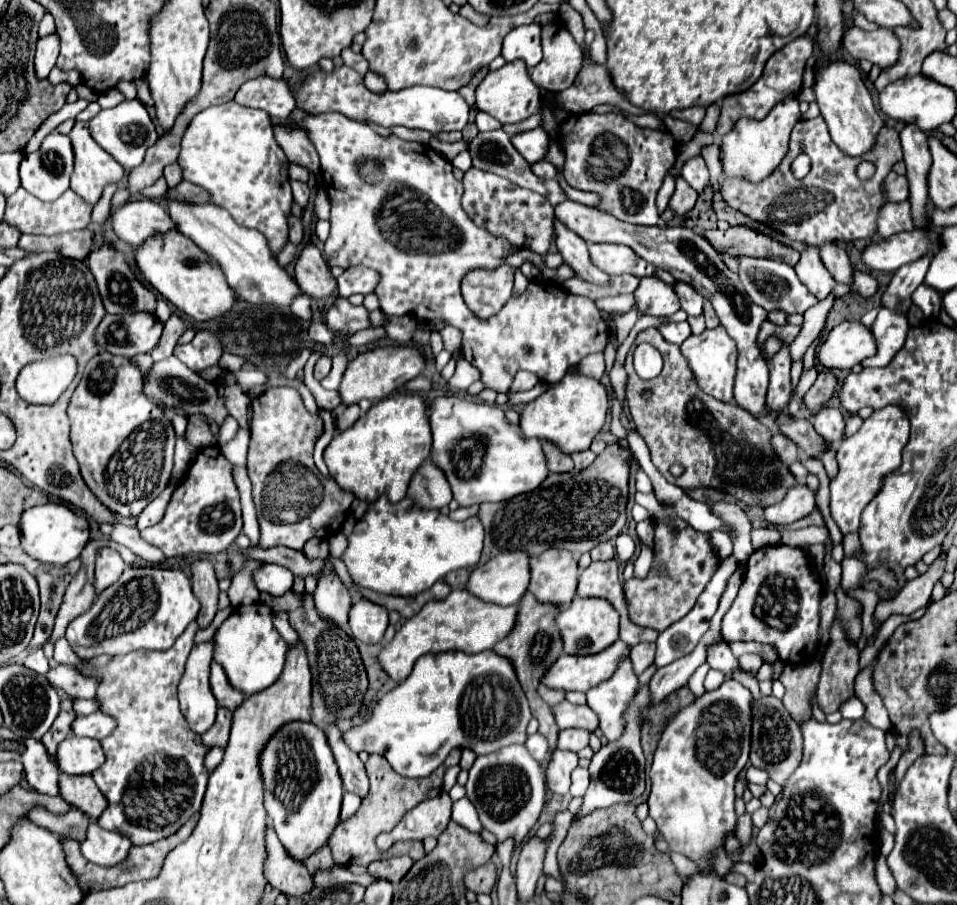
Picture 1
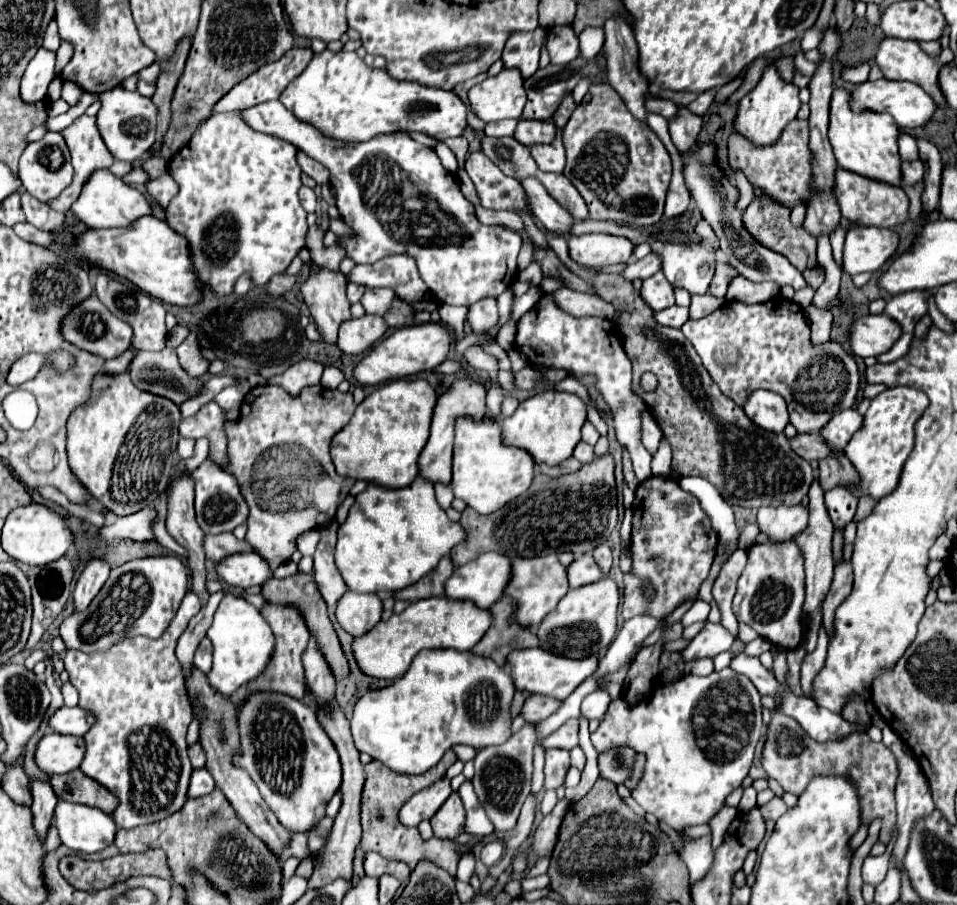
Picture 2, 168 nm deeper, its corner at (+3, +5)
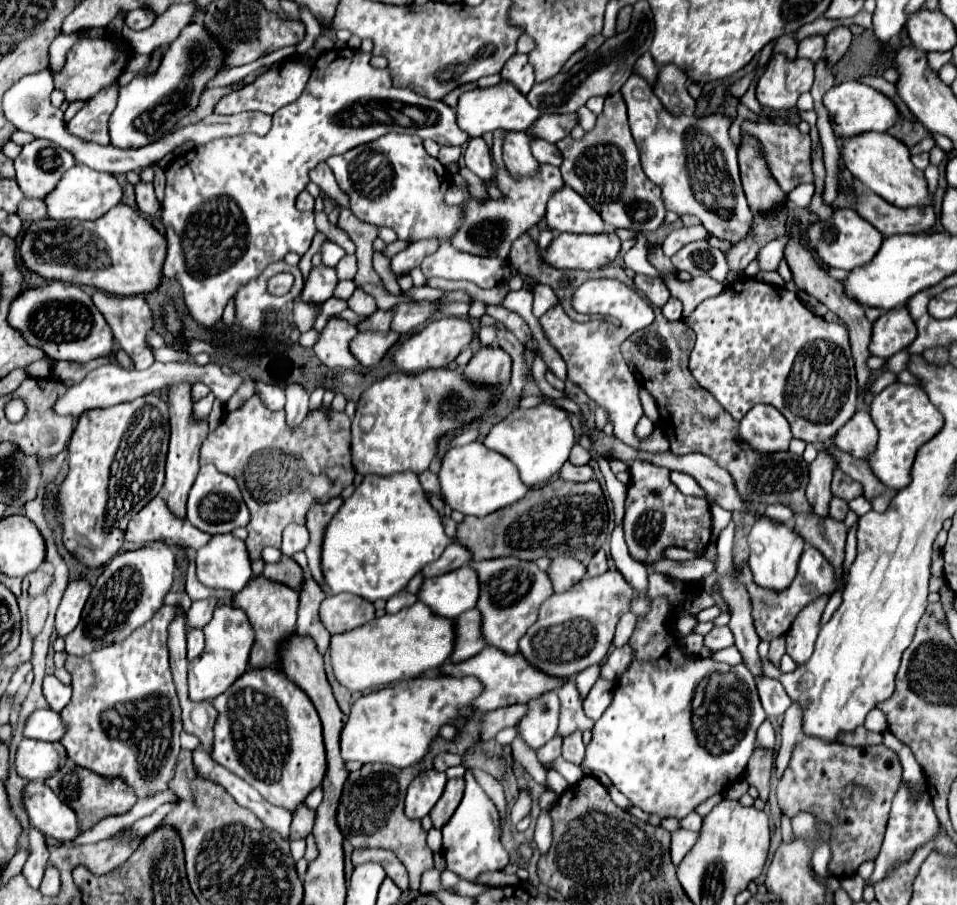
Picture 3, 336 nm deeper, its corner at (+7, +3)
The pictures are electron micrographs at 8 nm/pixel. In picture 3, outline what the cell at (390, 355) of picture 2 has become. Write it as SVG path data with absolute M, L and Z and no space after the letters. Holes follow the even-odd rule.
M447 316L435 322L429 322L421 332L409 336L405 342L397 344L395 350L395 366L399 366L405 372L423 372L429 368L445 368L449 366L463 348L471 344L475 338L475 326L471 324L469 318L459 318L459 316Z

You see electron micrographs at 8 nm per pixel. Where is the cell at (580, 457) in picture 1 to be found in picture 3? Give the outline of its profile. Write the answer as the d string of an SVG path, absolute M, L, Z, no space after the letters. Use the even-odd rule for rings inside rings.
M575 444L573 450L571 450L571 456L569 456L569 462L575 464L575 466L581 466L581 464L587 464L589 460L591 460L591 454L583 446Z

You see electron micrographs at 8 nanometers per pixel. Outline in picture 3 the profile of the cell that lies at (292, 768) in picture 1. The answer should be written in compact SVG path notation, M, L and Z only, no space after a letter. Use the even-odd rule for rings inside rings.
M249 668L231 684L231 688L227 688L227 692L213 700L213 706L217 708L219 716L215 722L211 758L251 784L267 802L293 812L297 804L305 802L313 788L321 786L327 762L317 710L309 696L301 688L295 688L281 668Z

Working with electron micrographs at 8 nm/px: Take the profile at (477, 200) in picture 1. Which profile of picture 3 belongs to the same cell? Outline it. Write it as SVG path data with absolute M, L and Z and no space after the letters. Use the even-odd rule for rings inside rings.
M469 138L467 150L465 150L465 164L471 172L475 172L481 180L489 182L493 178L493 160L491 160L491 148L485 144L485 140Z

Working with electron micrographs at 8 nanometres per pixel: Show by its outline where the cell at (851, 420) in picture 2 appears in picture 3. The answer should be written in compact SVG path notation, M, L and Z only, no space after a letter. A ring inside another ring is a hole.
M859 408L855 416L835 434L835 444L839 450L849 452L857 458L869 458L877 446L877 428L867 410Z

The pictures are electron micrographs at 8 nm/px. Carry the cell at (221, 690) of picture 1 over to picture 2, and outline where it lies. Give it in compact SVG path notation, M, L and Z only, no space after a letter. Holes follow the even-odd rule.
M205 638L205 640L199 644L197 652L195 652L195 666L197 666L203 674L209 674L209 670L211 670L211 656L213 656L213 648L211 648L209 638Z

